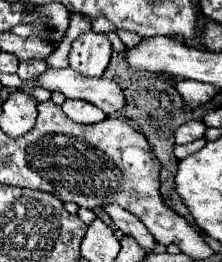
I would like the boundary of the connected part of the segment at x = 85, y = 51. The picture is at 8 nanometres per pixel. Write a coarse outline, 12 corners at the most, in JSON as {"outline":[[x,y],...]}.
{"outline":[[83,32],[71,46],[69,66],[97,78],[109,64],[103,32]]}

